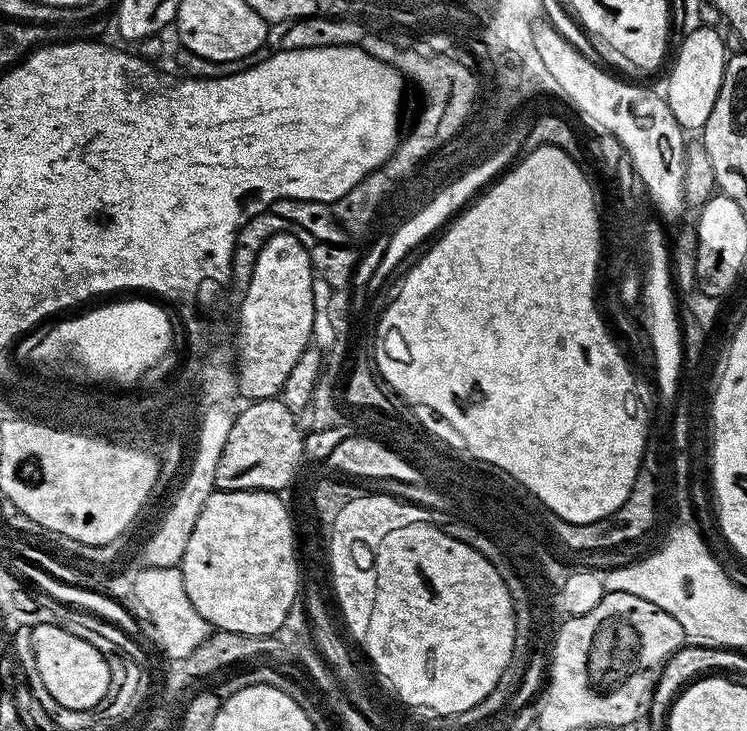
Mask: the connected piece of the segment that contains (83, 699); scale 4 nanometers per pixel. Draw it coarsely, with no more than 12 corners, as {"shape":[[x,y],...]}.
{"shape":[[57,622],[32,628],[53,705],[103,704],[109,657]]}

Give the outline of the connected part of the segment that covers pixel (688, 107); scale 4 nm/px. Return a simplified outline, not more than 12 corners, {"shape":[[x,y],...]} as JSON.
{"shape":[[717,29],[681,42],[666,99],[685,130],[703,129],[726,63]]}

